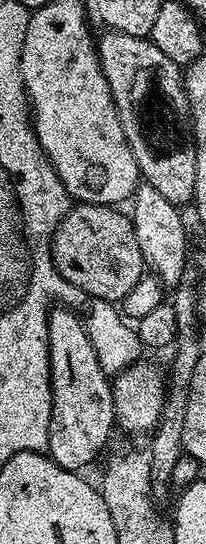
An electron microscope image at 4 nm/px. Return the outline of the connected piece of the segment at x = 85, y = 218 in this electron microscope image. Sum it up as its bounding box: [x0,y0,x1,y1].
[50,202,147,304]

